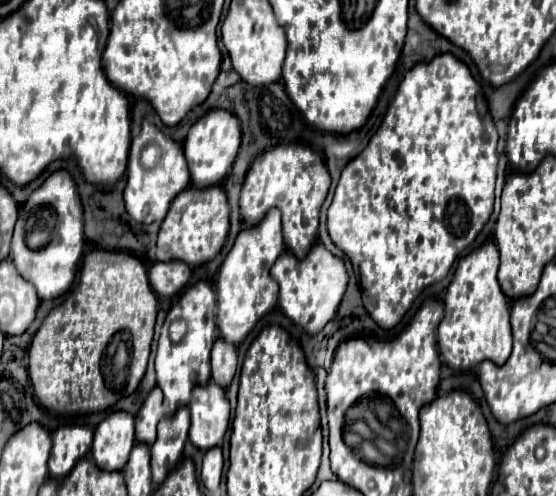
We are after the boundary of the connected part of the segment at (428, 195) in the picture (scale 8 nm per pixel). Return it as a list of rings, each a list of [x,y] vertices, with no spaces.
[[[444,53],[444,55],[434,57],[430,63],[418,63],[414,69],[408,71],[404,81],[400,83],[398,93],[396,93],[394,101],[390,103],[388,113],[386,113],[380,129],[376,131],[376,135],[370,139],[368,147],[356,159],[352,159],[342,171],[342,177],[340,177],[336,193],[334,193],[334,201],[328,209],[328,233],[330,233],[332,243],[340,251],[344,251],[346,257],[352,261],[352,267],[356,267],[362,295],[364,295],[362,297],[364,307],[382,329],[394,329],[402,321],[406,311],[412,307],[412,303],[420,295],[420,291],[432,283],[442,281],[448,275],[456,257],[476,239],[476,235],[482,231],[482,227],[486,225],[486,221],[492,215],[494,183],[496,183],[496,167],[498,167],[498,153],[496,153],[498,131],[494,127],[490,113],[486,113],[486,115],[478,113],[478,109],[476,109],[476,95],[478,93],[480,93],[480,85],[470,75],[470,69],[462,61],[458,61],[454,55]]]

